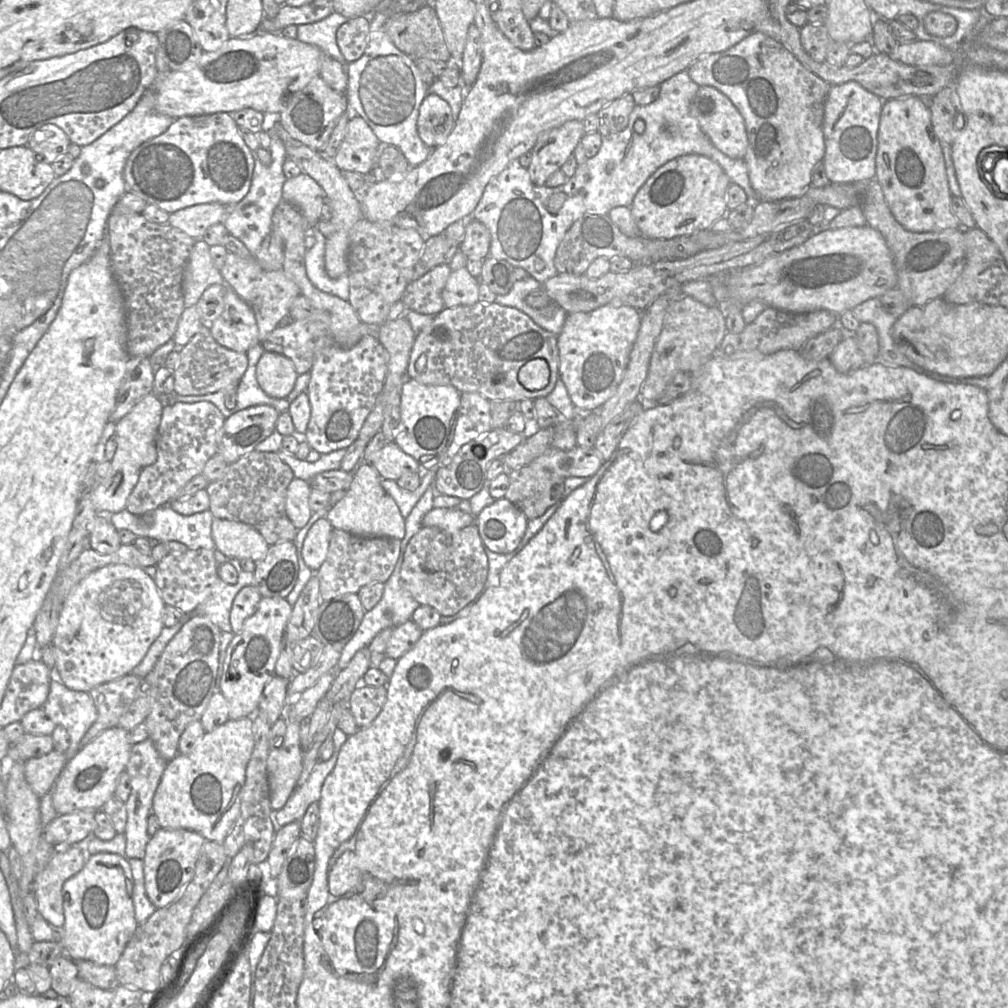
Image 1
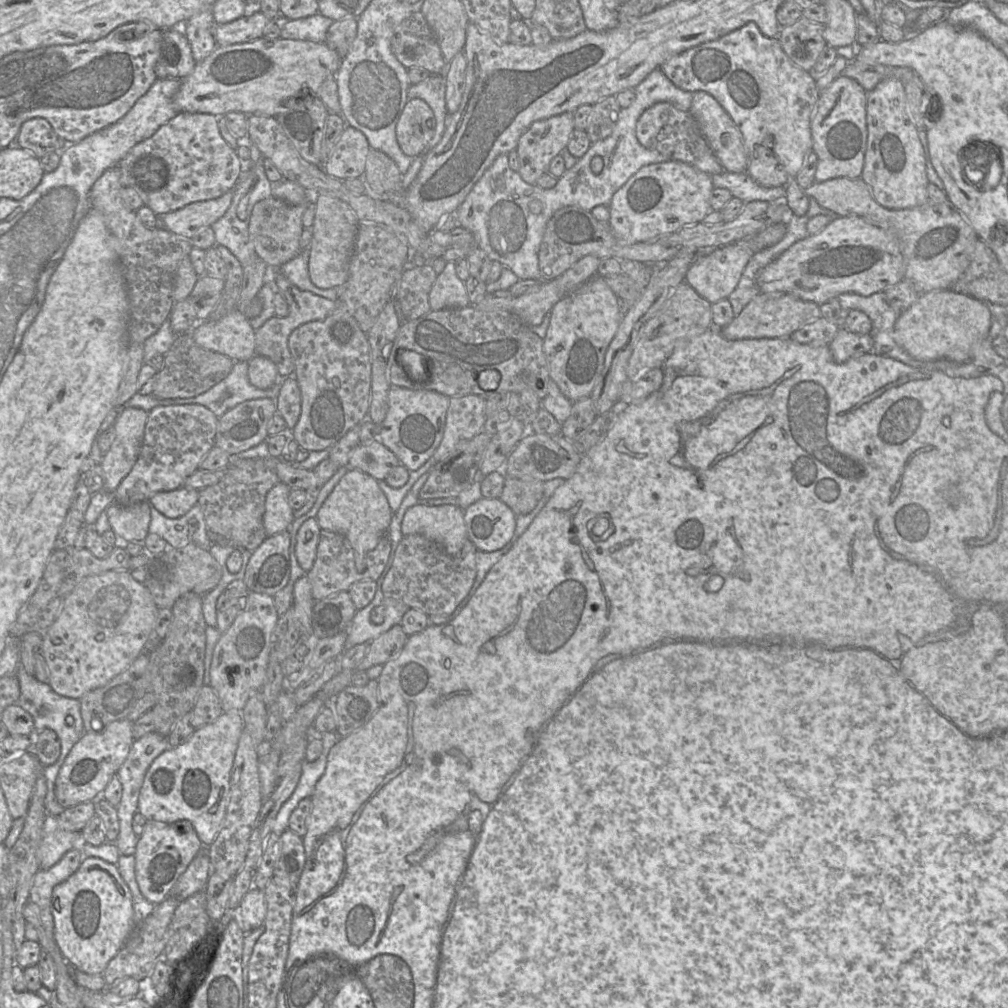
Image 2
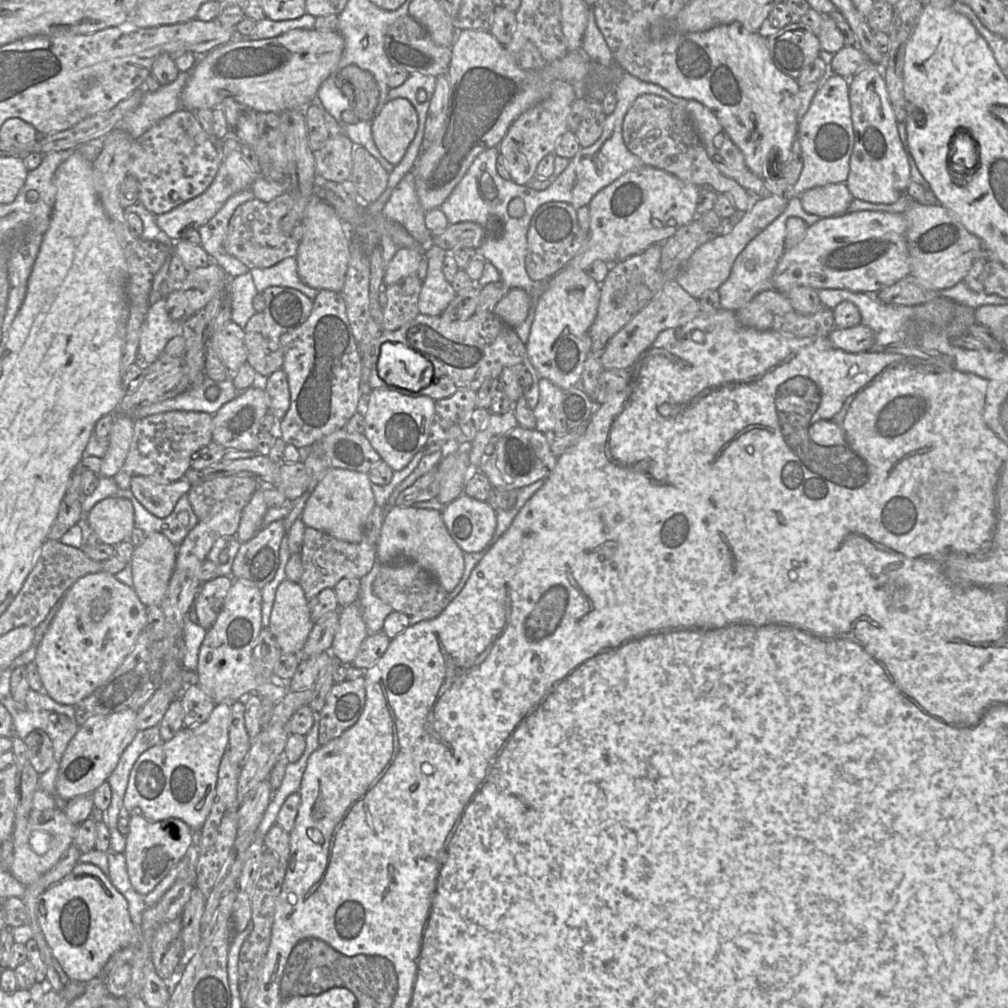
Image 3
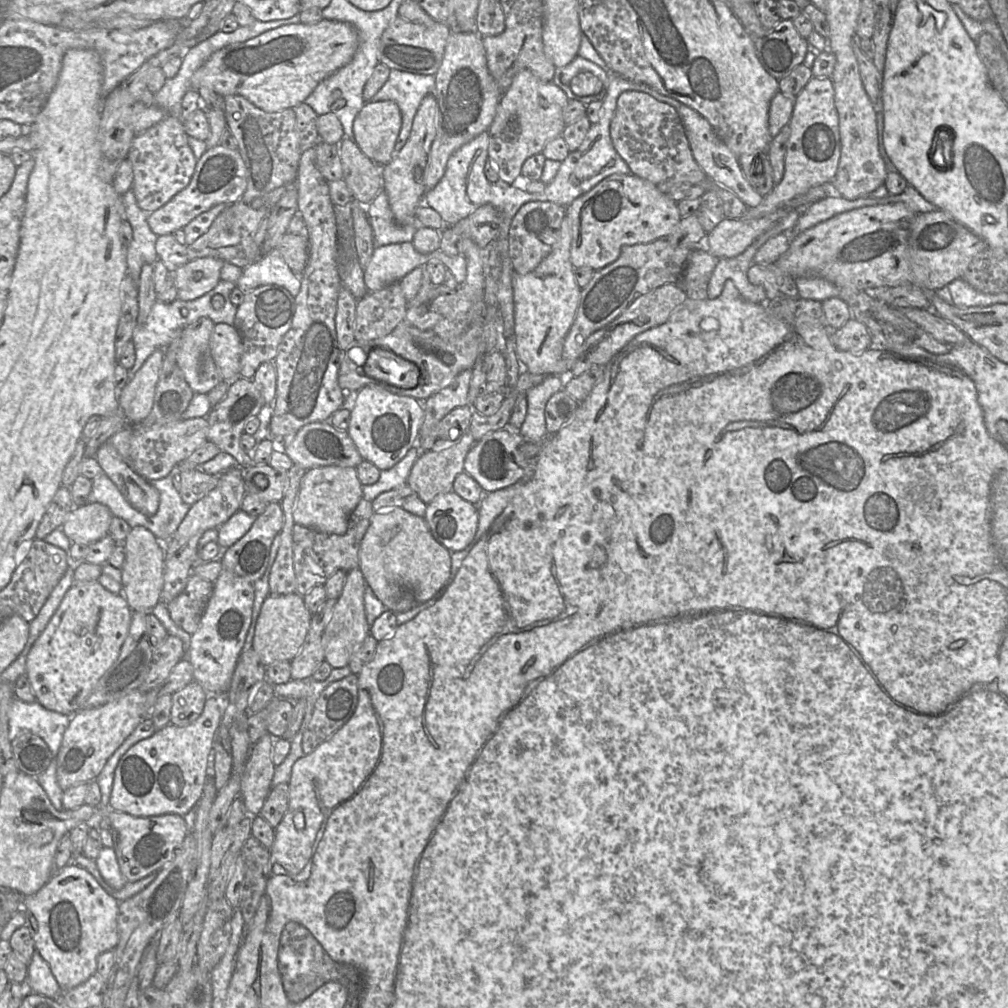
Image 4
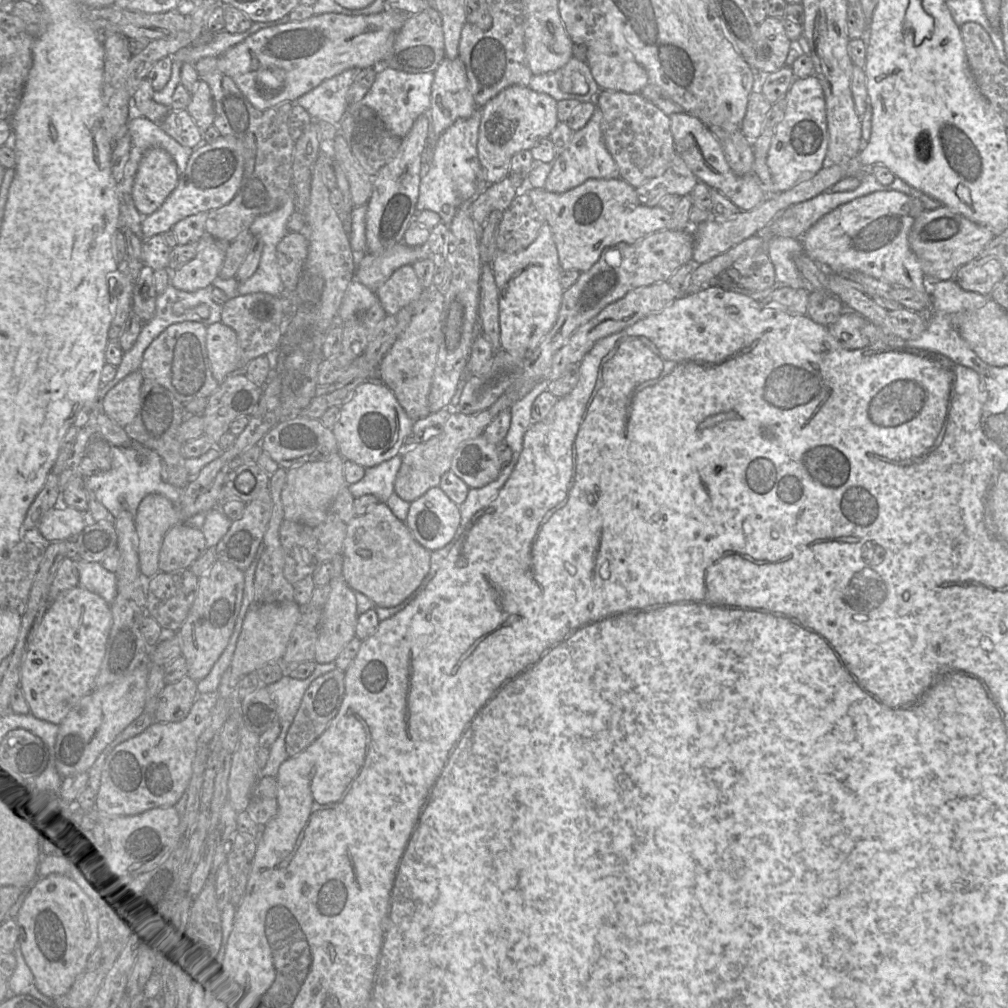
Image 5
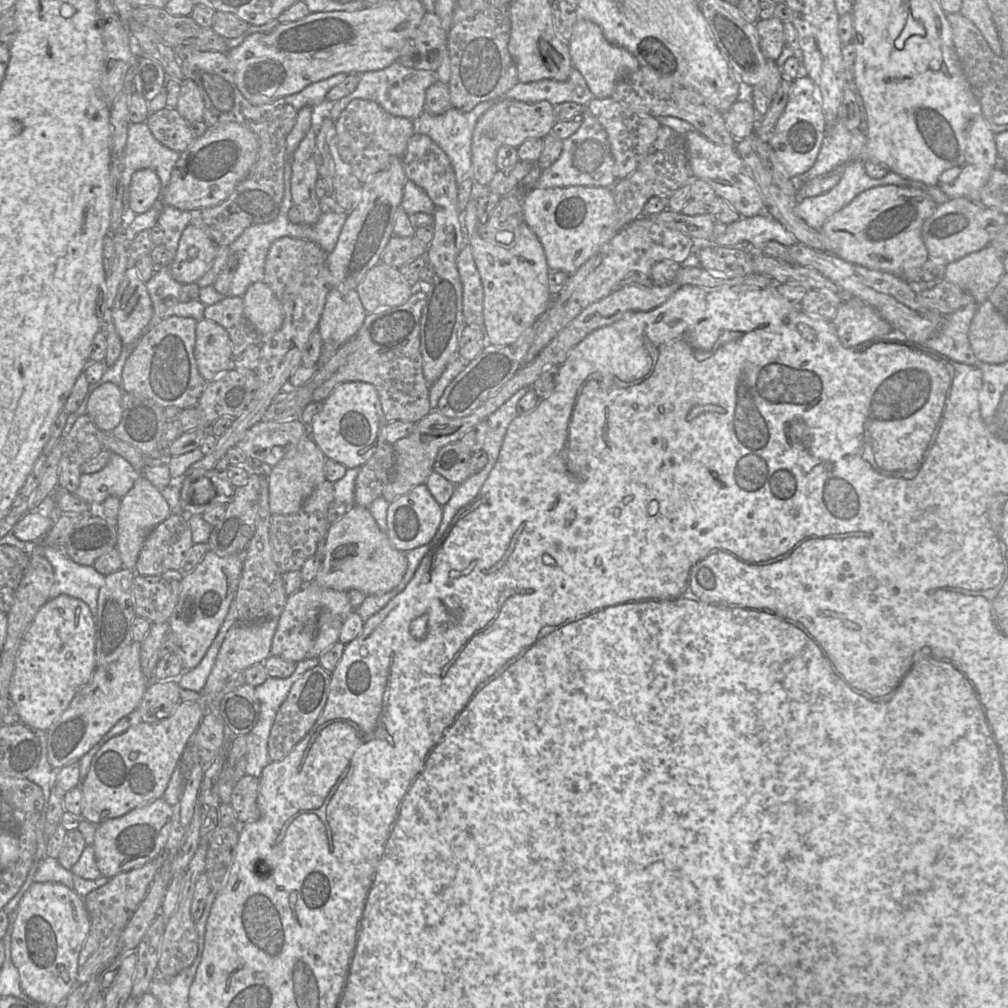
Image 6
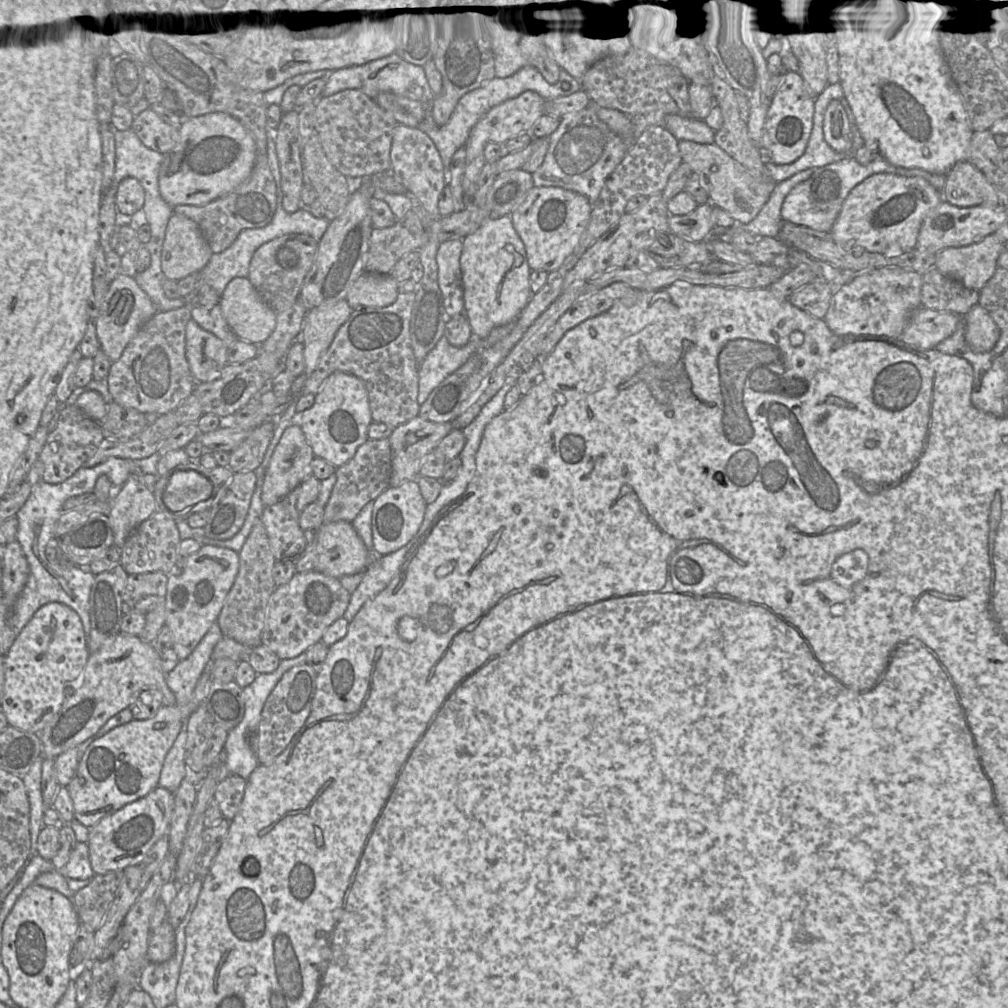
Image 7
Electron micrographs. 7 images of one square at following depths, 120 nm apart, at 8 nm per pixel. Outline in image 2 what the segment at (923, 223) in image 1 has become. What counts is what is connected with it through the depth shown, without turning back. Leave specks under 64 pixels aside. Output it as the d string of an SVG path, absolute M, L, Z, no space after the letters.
M887 78L867 91L866 119L868 139L860 178L870 187L874 199L892 210L913 208L928 202L927 155L918 129L907 114L901 80Z

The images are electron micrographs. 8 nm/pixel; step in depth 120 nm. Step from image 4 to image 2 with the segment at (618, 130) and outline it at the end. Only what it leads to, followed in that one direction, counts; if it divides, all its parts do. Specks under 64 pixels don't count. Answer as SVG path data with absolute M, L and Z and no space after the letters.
M658 102L645 110L638 119L635 130L642 146L658 151L669 160L684 162L710 176L725 171L691 113L682 111L671 103Z

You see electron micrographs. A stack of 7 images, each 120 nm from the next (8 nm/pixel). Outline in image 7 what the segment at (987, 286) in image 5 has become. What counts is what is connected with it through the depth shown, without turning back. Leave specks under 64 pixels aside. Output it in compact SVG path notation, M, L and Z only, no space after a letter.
M993 233L968 246L943 249L936 255L935 267L945 276L979 292L994 275L1003 251L1003 244Z

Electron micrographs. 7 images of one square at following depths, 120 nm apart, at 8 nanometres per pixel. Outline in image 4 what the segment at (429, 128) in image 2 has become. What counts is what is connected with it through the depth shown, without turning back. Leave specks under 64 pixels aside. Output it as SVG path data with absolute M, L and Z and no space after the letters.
M391 100L366 102L354 119L352 140L371 160L380 165L385 165L396 154L394 148L401 124L401 112L395 102Z

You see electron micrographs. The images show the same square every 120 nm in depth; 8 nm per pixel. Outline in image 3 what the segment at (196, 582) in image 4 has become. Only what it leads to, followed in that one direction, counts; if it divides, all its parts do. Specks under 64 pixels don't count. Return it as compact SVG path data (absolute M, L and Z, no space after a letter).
M219 576L202 583L193 604L198 624L202 628L209 630L212 627L234 580Z

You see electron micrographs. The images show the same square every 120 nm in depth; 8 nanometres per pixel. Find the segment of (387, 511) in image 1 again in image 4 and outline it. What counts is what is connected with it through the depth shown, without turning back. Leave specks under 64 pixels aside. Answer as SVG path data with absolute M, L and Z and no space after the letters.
M319 466L306 470L293 509L296 524L328 534L343 535L349 517L363 499L362 484L354 467Z

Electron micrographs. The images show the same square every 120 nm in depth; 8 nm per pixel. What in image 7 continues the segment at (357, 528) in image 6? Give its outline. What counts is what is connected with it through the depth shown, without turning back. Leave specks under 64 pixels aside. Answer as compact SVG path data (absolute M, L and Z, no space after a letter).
M351 522L326 523L317 531L317 572L338 579L357 574L366 569L372 556Z

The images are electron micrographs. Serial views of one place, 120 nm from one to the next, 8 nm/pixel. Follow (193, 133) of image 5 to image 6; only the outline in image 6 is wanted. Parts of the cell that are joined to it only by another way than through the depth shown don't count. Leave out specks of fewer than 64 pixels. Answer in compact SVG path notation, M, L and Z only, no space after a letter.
M165 107L150 113L146 123L160 143L180 153L185 151L195 139L189 122L175 108Z

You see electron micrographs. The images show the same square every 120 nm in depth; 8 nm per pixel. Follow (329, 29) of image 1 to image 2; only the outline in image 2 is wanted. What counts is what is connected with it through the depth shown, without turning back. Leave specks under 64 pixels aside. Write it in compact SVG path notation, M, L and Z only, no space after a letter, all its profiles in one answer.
M319 12L299 19L281 19L280 38L325 43L333 21Z

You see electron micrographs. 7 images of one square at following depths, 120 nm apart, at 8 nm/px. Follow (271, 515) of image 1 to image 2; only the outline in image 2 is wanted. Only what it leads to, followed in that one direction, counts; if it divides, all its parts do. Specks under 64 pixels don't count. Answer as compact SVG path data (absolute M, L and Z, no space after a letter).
M231 456L223 479L199 491L196 505L200 506L204 514L211 541L224 539L228 545L250 552L258 548L268 537L263 524L266 495L278 483L280 480L277 474L267 467L265 458Z

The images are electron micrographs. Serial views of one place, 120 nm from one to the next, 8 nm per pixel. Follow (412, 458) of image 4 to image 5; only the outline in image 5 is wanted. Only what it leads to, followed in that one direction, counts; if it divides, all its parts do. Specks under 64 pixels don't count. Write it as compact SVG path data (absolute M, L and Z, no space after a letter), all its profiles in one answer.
M397 455L379 465L366 468L365 475L360 481L347 486L349 492L355 498L374 495L385 503L391 495L397 495L394 484L401 462L401 456Z

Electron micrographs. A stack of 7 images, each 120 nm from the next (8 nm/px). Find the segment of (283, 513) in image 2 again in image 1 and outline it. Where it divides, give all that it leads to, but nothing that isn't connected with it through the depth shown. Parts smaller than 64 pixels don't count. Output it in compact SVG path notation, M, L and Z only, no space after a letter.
M294 478L287 489L285 509L293 525L300 530L303 528L313 512L309 506L309 495L312 487L308 481Z

